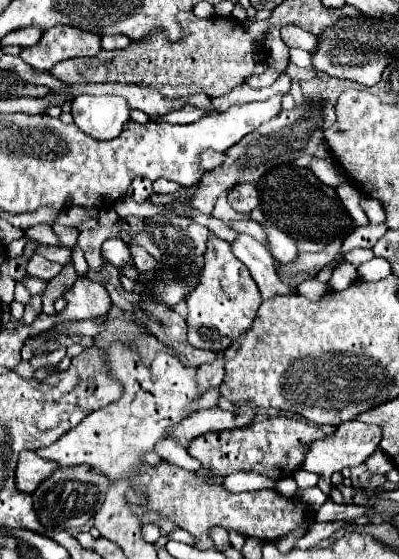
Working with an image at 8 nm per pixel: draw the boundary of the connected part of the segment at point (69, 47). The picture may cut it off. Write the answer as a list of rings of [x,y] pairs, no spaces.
[[[55,25],[43,33],[41,41],[21,51],[21,59],[35,69],[51,71],[55,63],[73,57],[93,57],[101,51],[101,37],[77,27]]]

